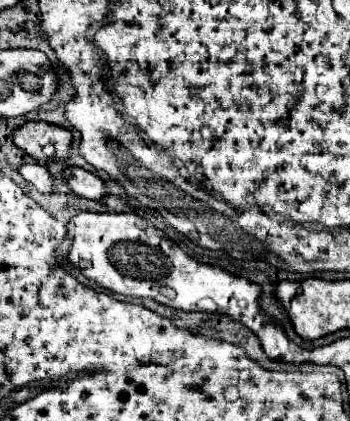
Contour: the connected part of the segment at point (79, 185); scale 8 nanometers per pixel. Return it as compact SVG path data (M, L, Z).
M65 167L63 169L63 179L67 181L69 189L79 195L79 197L85 197L85 199L101 199L103 195L107 195L107 189L103 185L103 181L81 169L81 167Z

